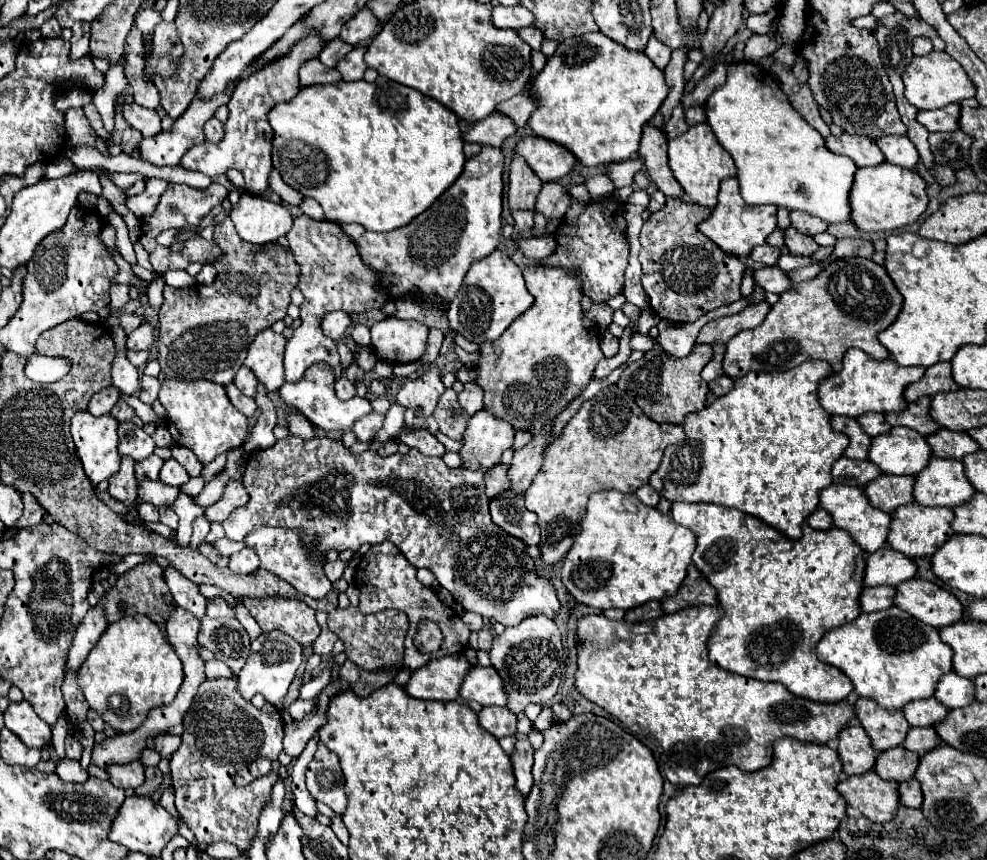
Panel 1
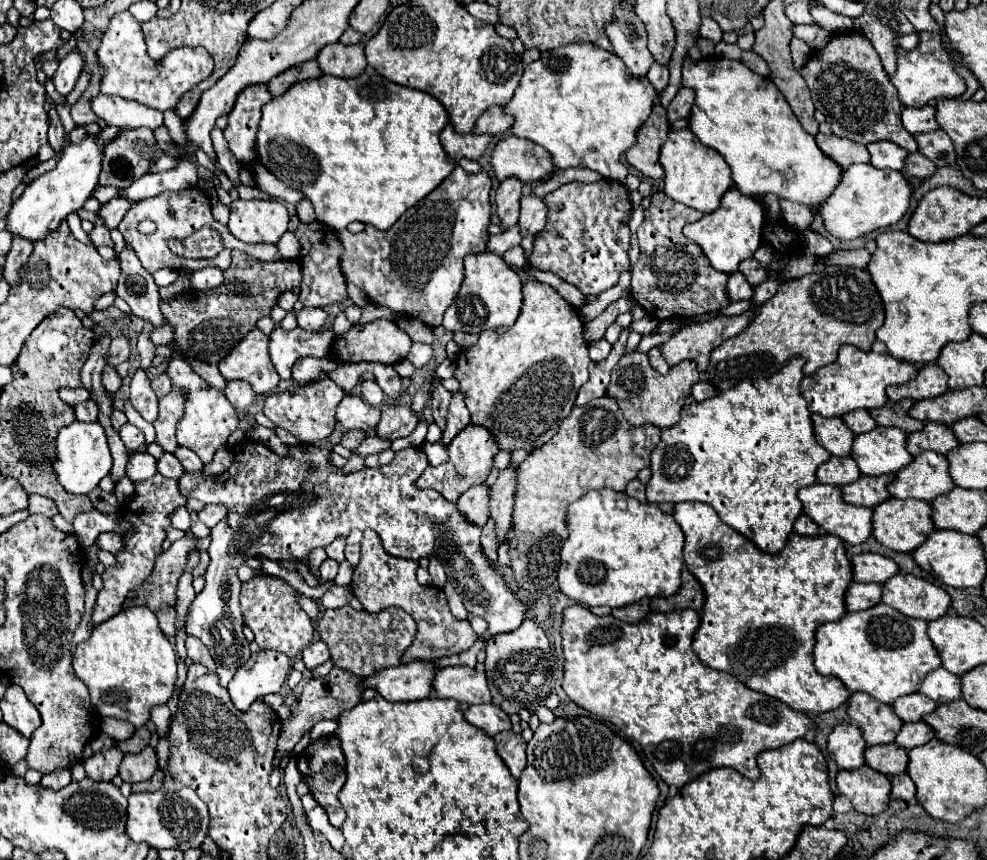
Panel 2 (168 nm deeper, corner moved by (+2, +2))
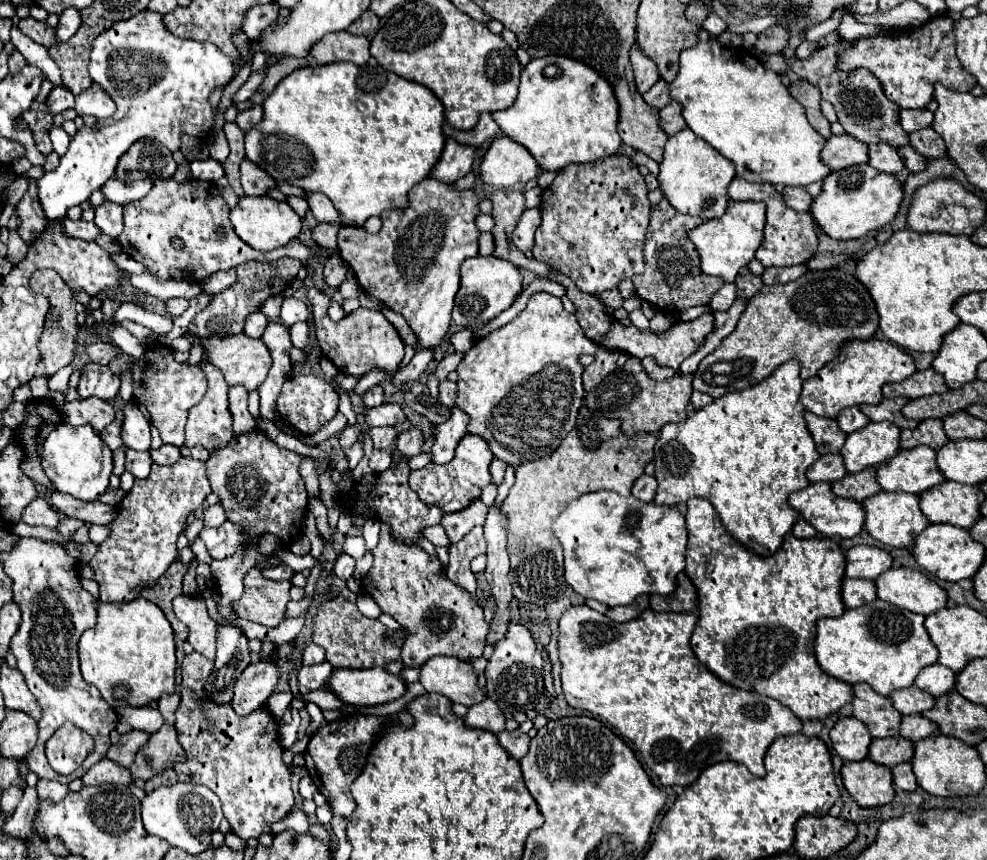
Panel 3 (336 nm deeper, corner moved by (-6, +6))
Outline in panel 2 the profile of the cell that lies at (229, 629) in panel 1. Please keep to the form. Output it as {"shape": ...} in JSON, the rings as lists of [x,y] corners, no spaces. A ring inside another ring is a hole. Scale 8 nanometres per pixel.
{"shape":[[[244,438],[242,442],[238,442],[238,444],[234,446],[234,462],[232,462],[232,466],[230,466],[226,472],[216,474],[216,476],[212,476],[212,474],[206,476],[202,470],[200,470],[200,472],[184,472],[184,476],[180,478],[180,492],[182,492],[186,498],[194,496],[194,498],[198,498],[198,500],[202,500],[202,502],[206,502],[206,504],[222,504],[222,506],[228,508],[226,518],[224,518],[224,520],[212,530],[212,534],[210,534],[210,540],[212,540],[212,544],[208,546],[210,566],[208,566],[208,572],[206,572],[206,576],[204,576],[204,578],[206,578],[206,586],[204,586],[204,590],[192,600],[192,606],[188,608],[188,618],[186,618],[186,632],[188,632],[188,634],[194,634],[196,638],[200,638],[200,640],[206,644],[206,648],[210,650],[212,660],[216,662],[216,674],[218,674],[220,686],[226,688],[228,682],[232,680],[232,676],[236,674],[236,670],[238,670],[240,666],[244,666],[244,662],[248,662],[248,658],[250,658],[250,648],[248,648],[248,642],[246,642],[246,638],[244,638],[244,634],[242,634],[244,620],[242,620],[242,614],[240,614],[240,598],[238,598],[238,596],[240,596],[240,590],[230,590],[230,586],[232,586],[232,588],[240,588],[240,580],[238,580],[238,576],[236,576],[236,568],[242,566],[242,564],[246,564],[246,558],[254,558],[254,556],[262,556],[262,558],[268,558],[268,560],[272,560],[272,562],[284,562],[284,560],[296,560],[296,558],[308,560],[308,552],[310,552],[312,548],[318,548],[318,546],[326,548],[336,536],[344,536],[344,538],[346,538],[346,536],[350,534],[350,530],[354,530],[354,528],[360,528],[360,530],[372,528],[372,530],[376,530],[378,536],[380,536],[380,540],[382,540],[384,550],[390,552],[390,554],[396,556],[396,558],[420,560],[420,558],[424,558],[424,556],[434,554],[434,546],[436,546],[436,542],[438,542],[438,550],[436,550],[436,552],[438,552],[438,560],[442,562],[448,580],[454,584],[456,592],[462,596],[462,602],[464,602],[466,610],[468,610],[470,614],[482,616],[482,618],[488,622],[488,636],[496,636],[498,632],[510,632],[510,630],[514,630],[514,628],[518,628],[518,626],[522,624],[526,606],[508,590],[508,586],[504,584],[502,576],[488,564],[488,560],[486,560],[484,554],[480,552],[480,546],[478,546],[478,544],[480,544],[480,528],[468,524],[468,522],[458,514],[454,502],[448,502],[448,500],[446,500],[442,494],[438,494],[436,490],[418,490],[418,488],[414,486],[416,478],[418,478],[418,476],[422,474],[422,470],[428,466],[426,456],[424,456],[424,452],[422,452],[420,448],[406,448],[406,450],[400,450],[400,452],[396,452],[396,456],[394,456],[394,460],[392,460],[390,464],[380,466],[380,468],[362,468],[360,472],[354,472],[354,474],[350,474],[350,476],[342,474],[340,468],[330,466],[330,464],[328,464],[328,454],[330,454],[328,450],[322,450],[322,448],[318,448],[318,446],[304,446],[304,448],[290,448],[290,456],[276,456],[276,454],[274,454],[270,448],[266,448],[262,442]]]}

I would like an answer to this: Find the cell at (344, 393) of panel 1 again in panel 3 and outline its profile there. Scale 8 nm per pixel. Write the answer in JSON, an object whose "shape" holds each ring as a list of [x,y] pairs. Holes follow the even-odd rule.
{"shape":[[[294,374],[284,382],[284,388],[282,388],[280,396],[278,396],[278,412],[298,432],[316,434],[322,428],[322,424],[334,420],[334,416],[338,412],[338,392],[336,392],[332,382],[328,382],[328,380],[320,378],[320,376]]]}

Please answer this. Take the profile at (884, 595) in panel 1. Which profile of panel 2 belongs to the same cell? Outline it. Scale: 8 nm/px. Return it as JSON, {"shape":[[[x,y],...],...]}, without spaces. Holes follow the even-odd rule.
{"shape":[[[852,582],[846,590],[844,602],[846,602],[848,612],[858,612],[858,610],[866,610],[866,608],[878,604],[880,598],[882,598],[882,584]]]}

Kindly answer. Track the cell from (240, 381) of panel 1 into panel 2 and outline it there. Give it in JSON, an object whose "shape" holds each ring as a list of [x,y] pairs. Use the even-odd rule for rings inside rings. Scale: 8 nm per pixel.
{"shape":[[[242,380],[228,382],[226,388],[224,388],[224,394],[226,394],[226,398],[232,402],[232,406],[236,410],[248,408],[254,402],[254,396],[256,396],[252,392],[252,386],[248,386],[248,382],[242,382]]]}

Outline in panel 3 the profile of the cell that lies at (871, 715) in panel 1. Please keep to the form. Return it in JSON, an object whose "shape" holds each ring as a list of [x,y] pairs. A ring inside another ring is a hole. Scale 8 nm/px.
{"shape":[[[856,684],[854,688],[854,716],[864,722],[872,738],[888,738],[900,732],[902,716],[892,706],[892,700],[876,694],[868,684]]]}

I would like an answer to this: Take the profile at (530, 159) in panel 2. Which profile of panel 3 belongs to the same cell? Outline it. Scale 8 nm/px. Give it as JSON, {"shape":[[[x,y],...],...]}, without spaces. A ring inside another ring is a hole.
{"shape":[[[498,134],[494,138],[480,164],[482,180],[498,188],[522,186],[528,180],[534,180],[538,172],[540,164],[534,156],[506,134]]]}

